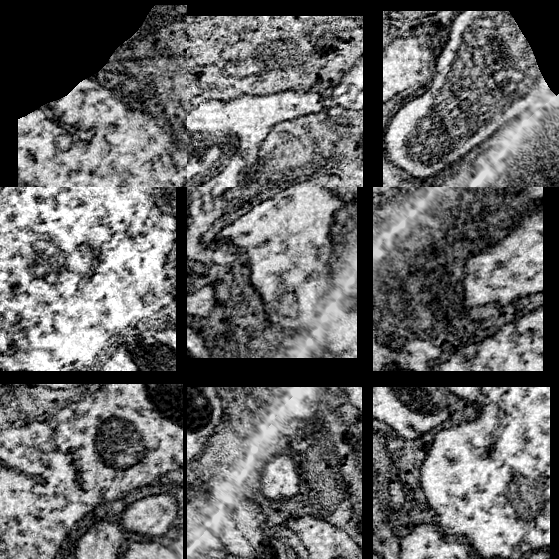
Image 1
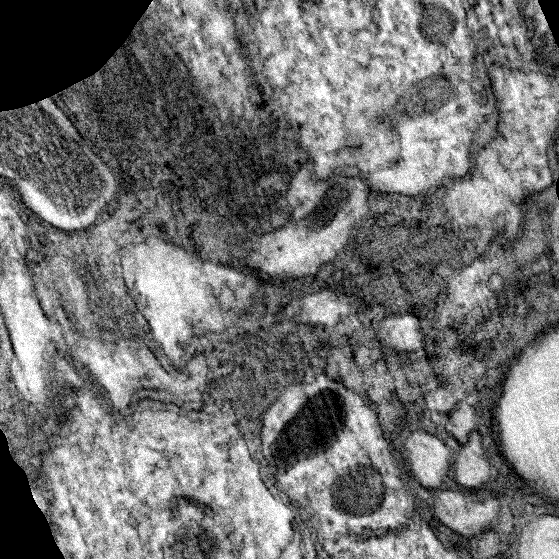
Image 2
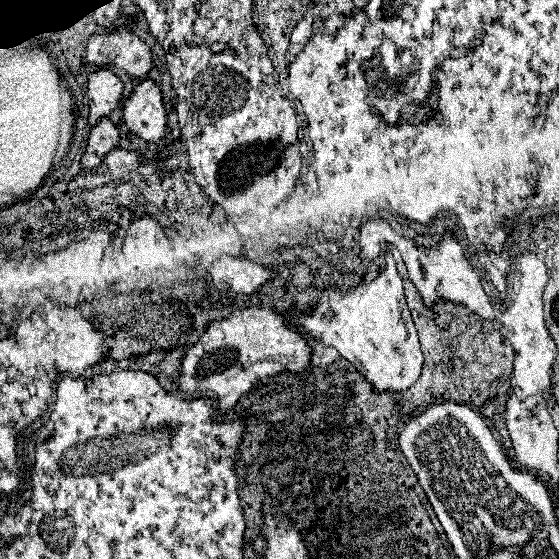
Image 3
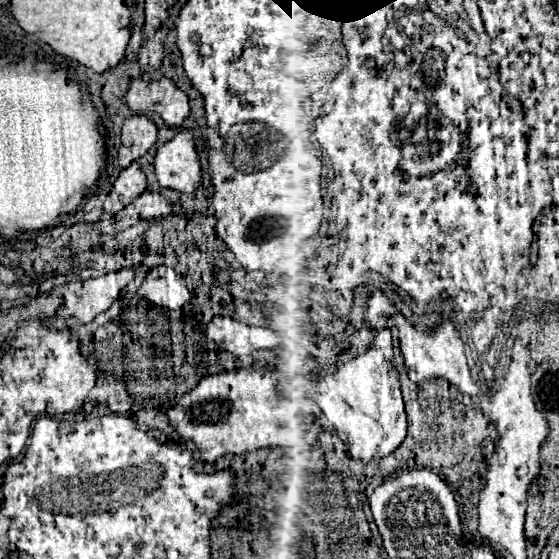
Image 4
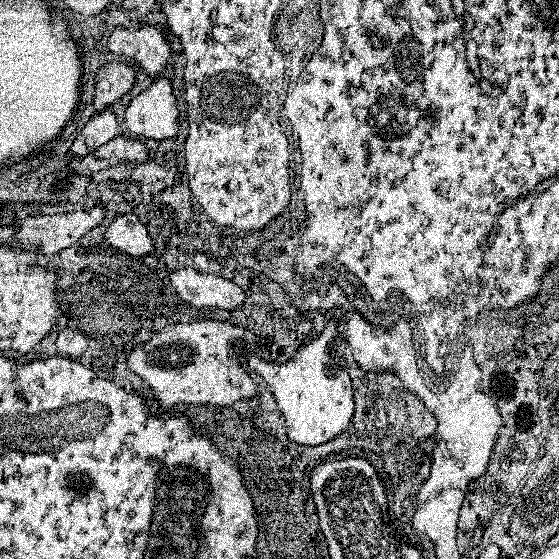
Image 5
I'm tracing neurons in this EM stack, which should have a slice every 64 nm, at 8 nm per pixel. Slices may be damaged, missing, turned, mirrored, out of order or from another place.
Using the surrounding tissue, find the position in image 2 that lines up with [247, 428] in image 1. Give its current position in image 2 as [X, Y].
[345, 357]

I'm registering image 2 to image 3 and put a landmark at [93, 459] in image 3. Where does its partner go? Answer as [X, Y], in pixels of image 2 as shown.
[415, 98]

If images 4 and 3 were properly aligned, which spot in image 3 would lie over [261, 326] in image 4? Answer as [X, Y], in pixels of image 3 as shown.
[270, 264]

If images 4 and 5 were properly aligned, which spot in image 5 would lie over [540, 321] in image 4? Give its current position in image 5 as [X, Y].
[493, 313]

